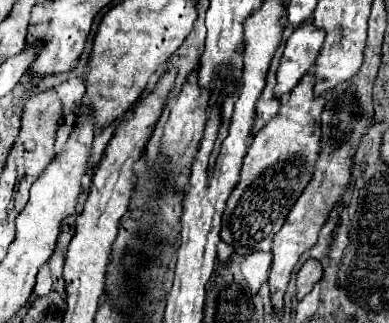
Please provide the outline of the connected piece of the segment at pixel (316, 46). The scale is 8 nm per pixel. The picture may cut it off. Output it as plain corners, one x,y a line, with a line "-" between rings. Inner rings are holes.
310,22
292,32
278,66
278,84
274,88
276,96
288,94
300,82
300,78
312,70
322,42
322,32
318,32
318,28
314,28

